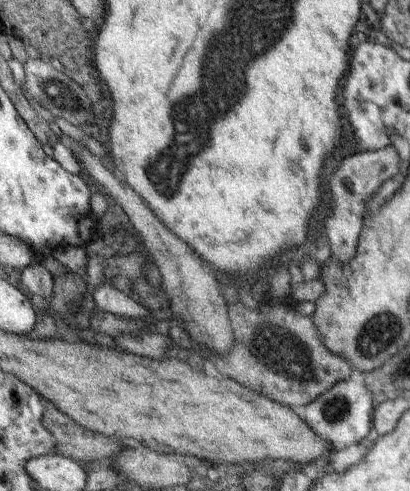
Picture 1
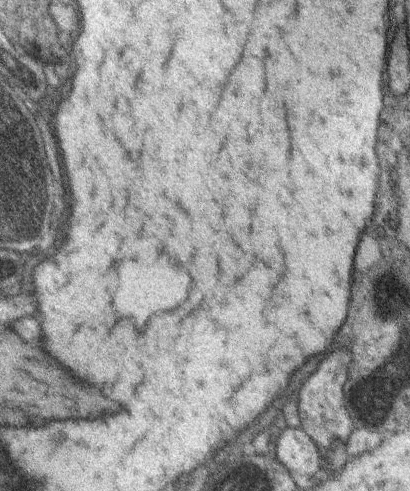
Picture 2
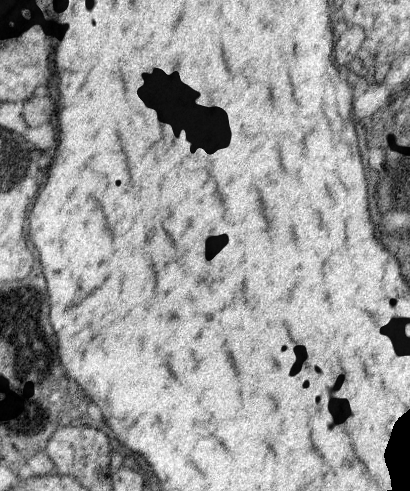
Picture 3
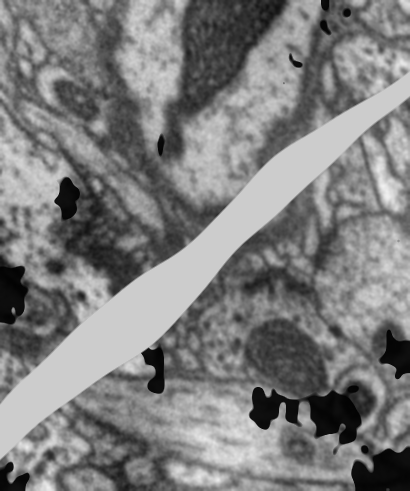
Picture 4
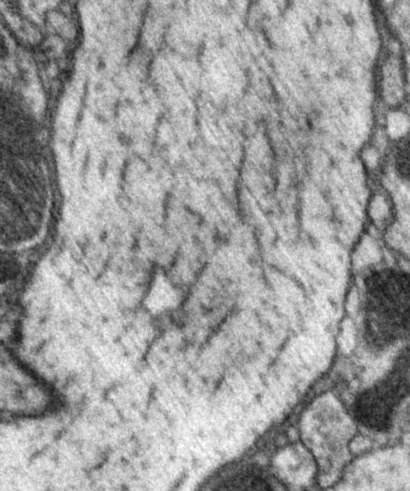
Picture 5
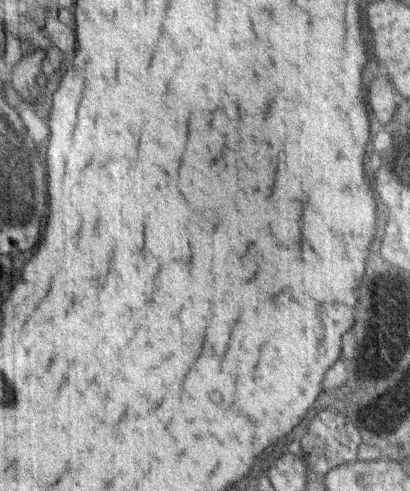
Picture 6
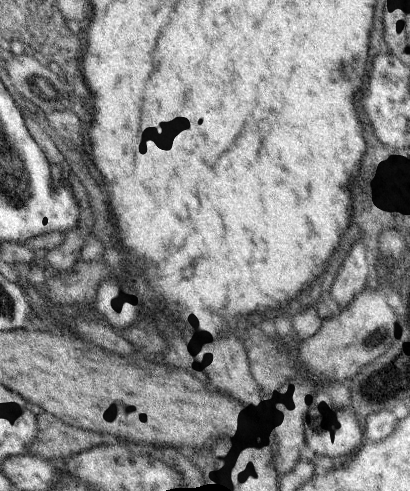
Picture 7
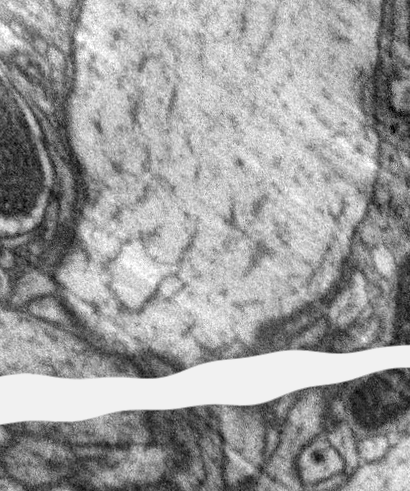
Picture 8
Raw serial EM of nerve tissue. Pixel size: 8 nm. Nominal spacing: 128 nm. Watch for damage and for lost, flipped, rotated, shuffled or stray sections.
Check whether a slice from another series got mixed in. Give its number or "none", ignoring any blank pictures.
none

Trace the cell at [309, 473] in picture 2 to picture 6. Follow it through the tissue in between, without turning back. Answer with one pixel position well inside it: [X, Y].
[288, 475]

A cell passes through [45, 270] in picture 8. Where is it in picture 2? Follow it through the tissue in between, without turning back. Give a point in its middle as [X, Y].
[7, 310]

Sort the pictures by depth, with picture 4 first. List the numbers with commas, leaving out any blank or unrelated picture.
4, 1, 7, 8, 2, 5, 6, 3

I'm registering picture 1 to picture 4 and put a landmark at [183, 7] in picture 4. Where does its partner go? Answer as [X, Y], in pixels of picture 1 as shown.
[192, 18]

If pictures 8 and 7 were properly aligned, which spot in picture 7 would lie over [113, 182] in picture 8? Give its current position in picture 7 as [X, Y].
[115, 192]

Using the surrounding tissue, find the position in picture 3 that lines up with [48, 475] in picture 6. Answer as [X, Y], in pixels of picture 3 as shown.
[361, 475]

